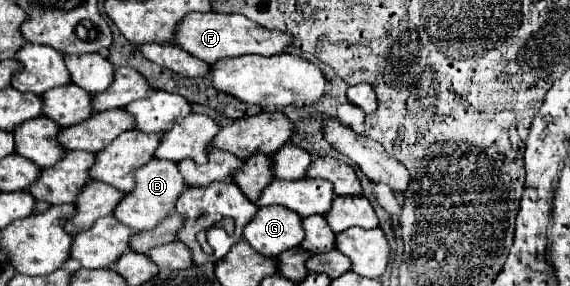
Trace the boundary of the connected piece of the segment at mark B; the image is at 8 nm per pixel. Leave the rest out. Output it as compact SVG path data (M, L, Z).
M151 159L147 165L143 165L137 171L137 187L131 193L127 193L127 197L123 197L123 201L117 205L113 215L117 217L117 221L121 221L123 225L129 225L137 231L157 227L167 215L175 213L175 199L179 199L179 195L187 187L189 185L185 183L183 175L179 175L177 163L163 161L163 159Z

